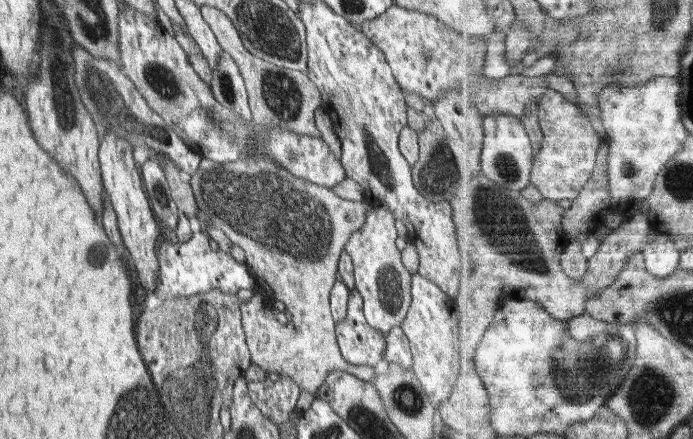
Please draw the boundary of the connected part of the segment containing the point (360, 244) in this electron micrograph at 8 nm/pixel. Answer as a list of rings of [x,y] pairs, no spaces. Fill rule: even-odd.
[[[369,205],[366,222],[349,238],[344,248],[344,252],[350,256],[353,262],[355,289],[362,295],[365,319],[372,328],[386,336],[395,326],[401,326],[402,321],[406,318],[411,303],[411,278],[413,275],[403,265],[402,253],[396,247],[398,233],[394,227],[394,220],[393,214],[386,207]]]

